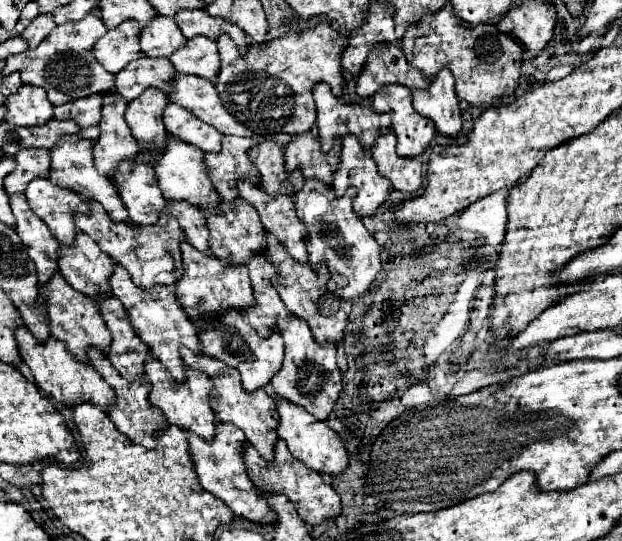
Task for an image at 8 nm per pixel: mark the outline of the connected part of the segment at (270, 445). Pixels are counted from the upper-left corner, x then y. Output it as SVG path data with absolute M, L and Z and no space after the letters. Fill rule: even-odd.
M182 348L180 354L182 354L186 366L194 366L194 370L202 370L202 374L208 374L212 378L212 382L216 386L214 388L214 398L212 398L212 408L216 412L216 418L220 422L230 422L230 424L238 426L240 430L244 430L248 442L260 452L260 456L266 458L266 460L272 460L274 458L274 446L276 446L276 440L278 440L278 434L276 434L278 412L276 412L276 402L270 398L270 394L266 390L246 394L246 390L242 388L238 370L226 366L224 362L220 362L216 358L196 356L188 348Z

